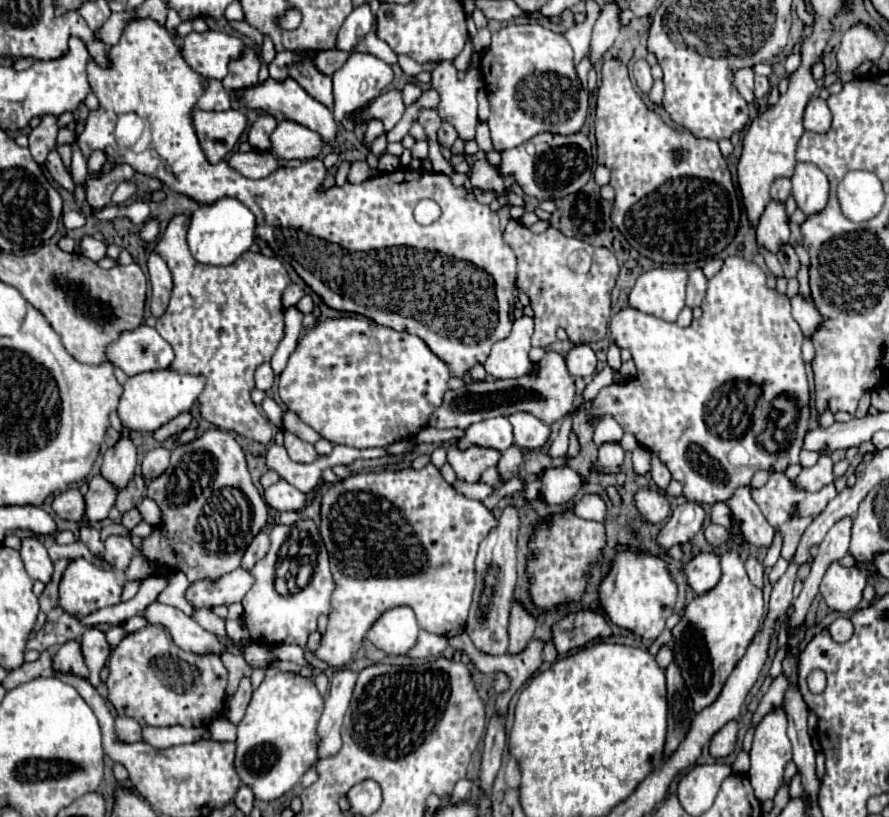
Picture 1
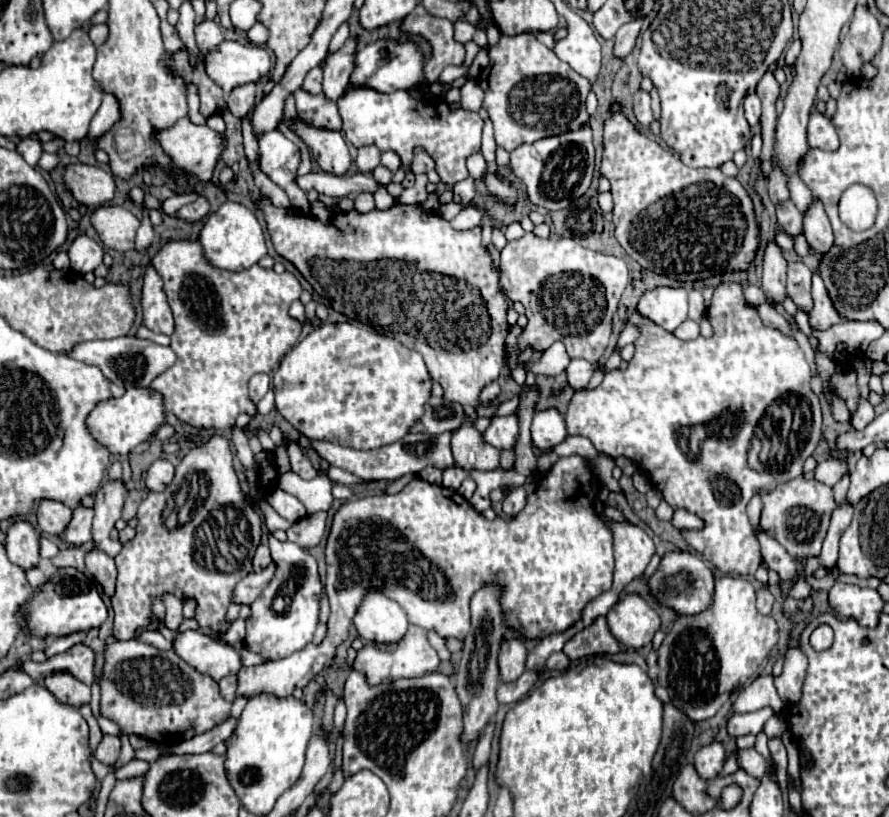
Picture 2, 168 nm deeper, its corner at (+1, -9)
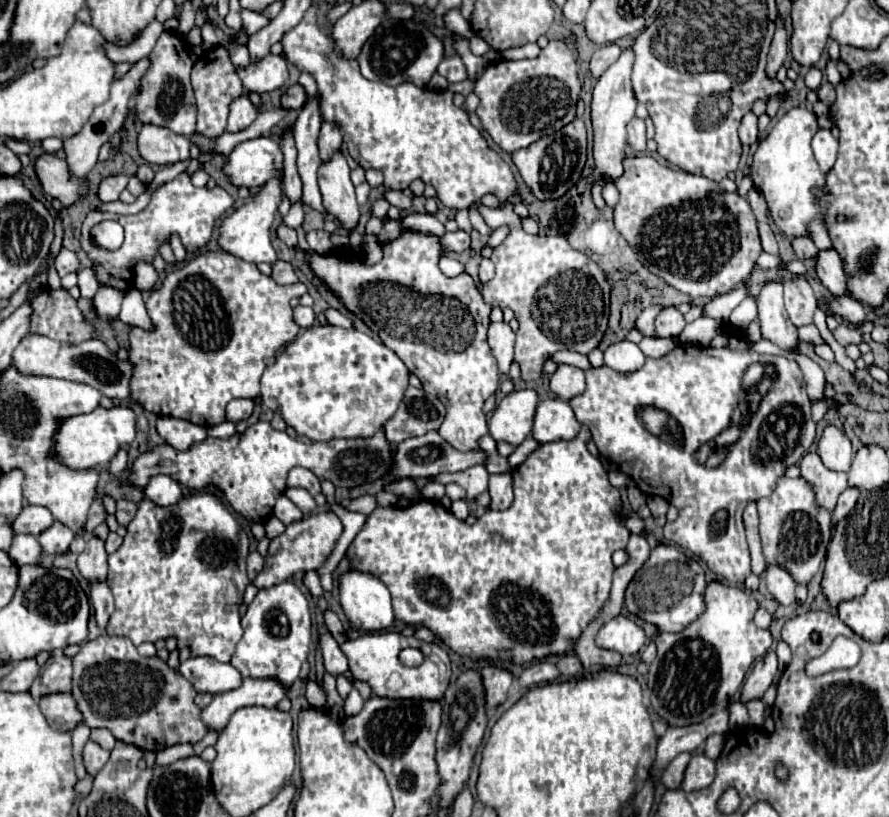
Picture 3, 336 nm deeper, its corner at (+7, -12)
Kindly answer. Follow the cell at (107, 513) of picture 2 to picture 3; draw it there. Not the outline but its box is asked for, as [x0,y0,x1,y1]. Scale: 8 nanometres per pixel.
[77,536,107,580]

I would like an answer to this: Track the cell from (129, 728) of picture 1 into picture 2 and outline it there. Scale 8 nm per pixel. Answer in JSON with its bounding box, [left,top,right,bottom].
[97,735,121,765]

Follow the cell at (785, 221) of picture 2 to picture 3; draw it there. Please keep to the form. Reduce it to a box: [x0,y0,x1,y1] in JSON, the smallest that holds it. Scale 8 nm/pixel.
[791,236,817,260]

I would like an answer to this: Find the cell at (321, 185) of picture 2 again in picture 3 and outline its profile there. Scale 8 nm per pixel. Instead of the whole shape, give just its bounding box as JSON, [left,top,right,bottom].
[383,190,411,210]

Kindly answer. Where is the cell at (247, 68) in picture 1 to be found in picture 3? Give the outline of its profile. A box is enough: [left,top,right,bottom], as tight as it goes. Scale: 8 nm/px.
[227,94,257,132]

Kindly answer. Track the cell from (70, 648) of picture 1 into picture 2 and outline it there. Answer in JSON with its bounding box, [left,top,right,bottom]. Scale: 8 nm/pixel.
[43,673,91,707]

